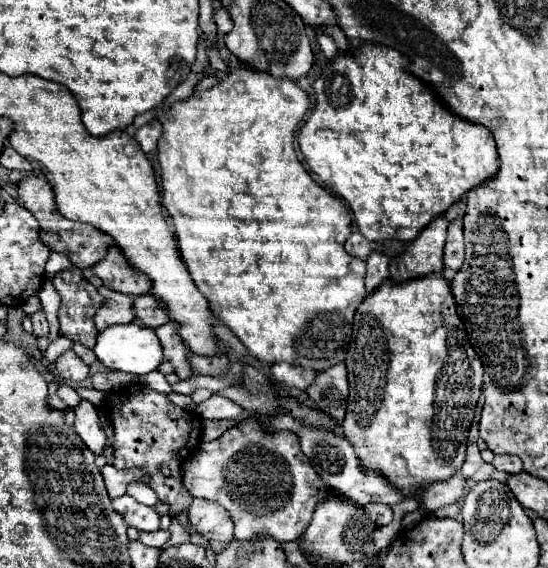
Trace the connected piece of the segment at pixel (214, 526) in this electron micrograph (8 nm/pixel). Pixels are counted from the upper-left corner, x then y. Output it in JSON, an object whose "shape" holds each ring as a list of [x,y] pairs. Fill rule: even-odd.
{"shape":[[[193,500],[189,506],[189,522],[197,524],[197,528],[209,538],[217,542],[233,540],[233,522],[213,500]]]}

